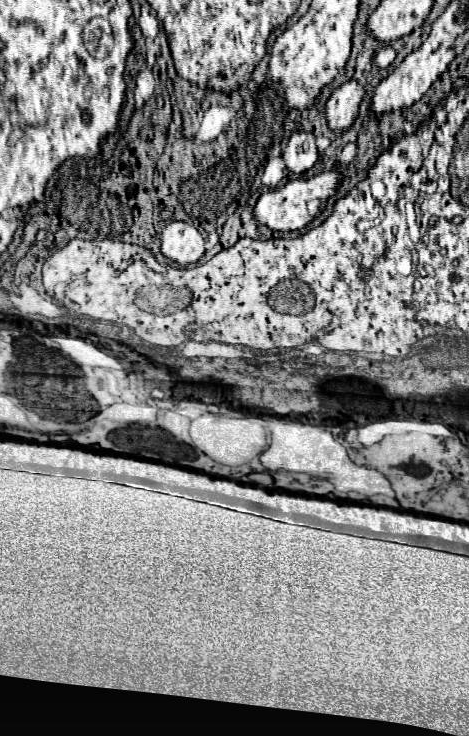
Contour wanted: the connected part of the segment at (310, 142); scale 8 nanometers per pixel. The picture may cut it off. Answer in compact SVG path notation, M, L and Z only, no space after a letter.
M297 131L291 135L287 147L285 147L285 165L291 173L305 173L309 171L319 159L319 151L315 145L315 135Z

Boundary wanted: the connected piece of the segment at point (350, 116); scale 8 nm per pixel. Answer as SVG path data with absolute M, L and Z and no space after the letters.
M355 79L343 83L339 89L333 91L333 95L325 103L327 123L333 133L343 133L351 129L351 125L359 115L359 105L363 101L363 95L365 89Z

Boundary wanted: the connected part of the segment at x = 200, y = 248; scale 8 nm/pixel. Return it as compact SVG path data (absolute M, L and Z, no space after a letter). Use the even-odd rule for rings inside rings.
M171 221L161 233L161 253L179 265L191 265L203 257L205 239L195 225Z

